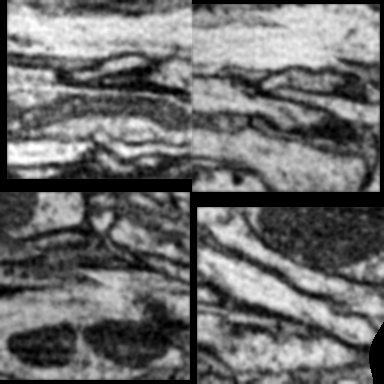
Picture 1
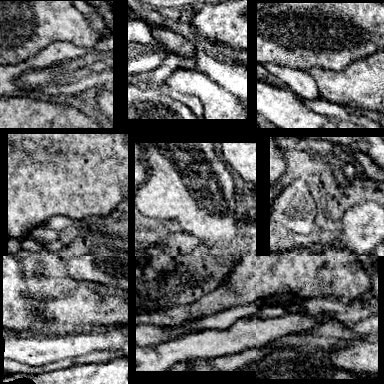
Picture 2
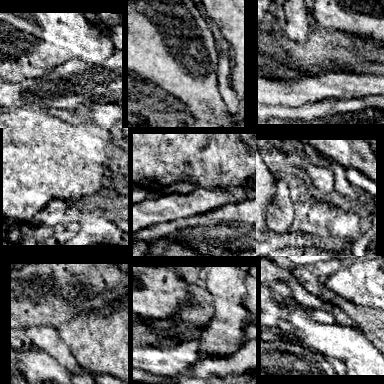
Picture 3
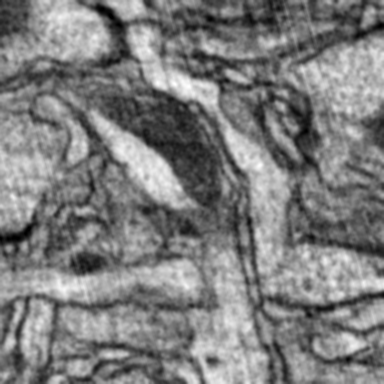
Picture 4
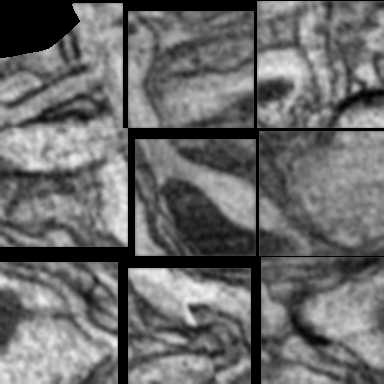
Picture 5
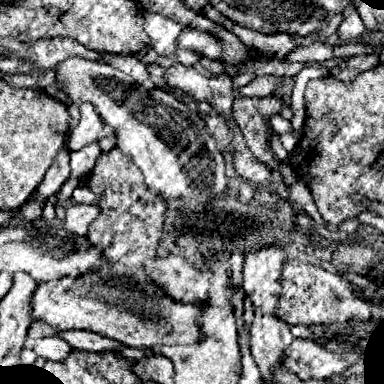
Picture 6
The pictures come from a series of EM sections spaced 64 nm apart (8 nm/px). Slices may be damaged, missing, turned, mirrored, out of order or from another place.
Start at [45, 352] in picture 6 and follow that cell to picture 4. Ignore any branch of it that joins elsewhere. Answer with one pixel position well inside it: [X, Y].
[79, 368]

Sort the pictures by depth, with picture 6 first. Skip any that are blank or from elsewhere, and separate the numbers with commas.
6, 4, 5, 3, 2, 1

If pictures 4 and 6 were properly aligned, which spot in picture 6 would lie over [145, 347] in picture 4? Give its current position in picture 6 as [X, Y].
[123, 338]

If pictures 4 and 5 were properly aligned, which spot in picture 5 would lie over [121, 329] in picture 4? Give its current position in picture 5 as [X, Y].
[226, 43]

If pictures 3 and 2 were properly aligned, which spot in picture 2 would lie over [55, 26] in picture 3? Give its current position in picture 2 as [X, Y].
[46, 14]

